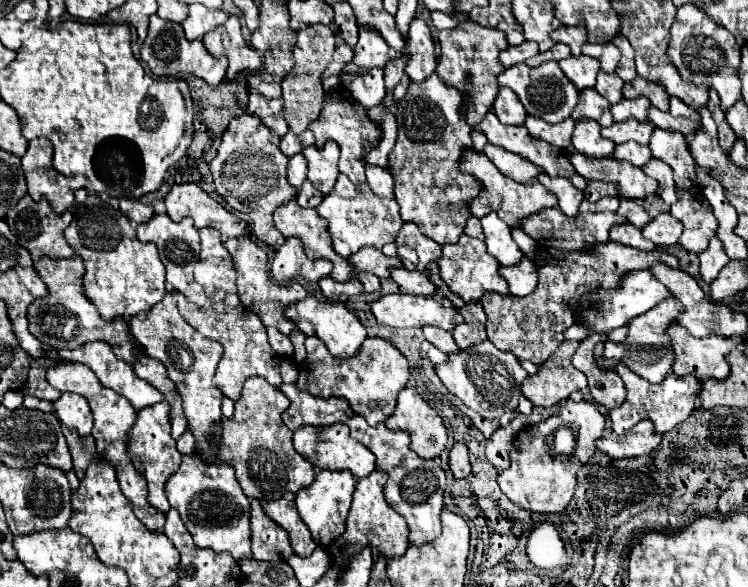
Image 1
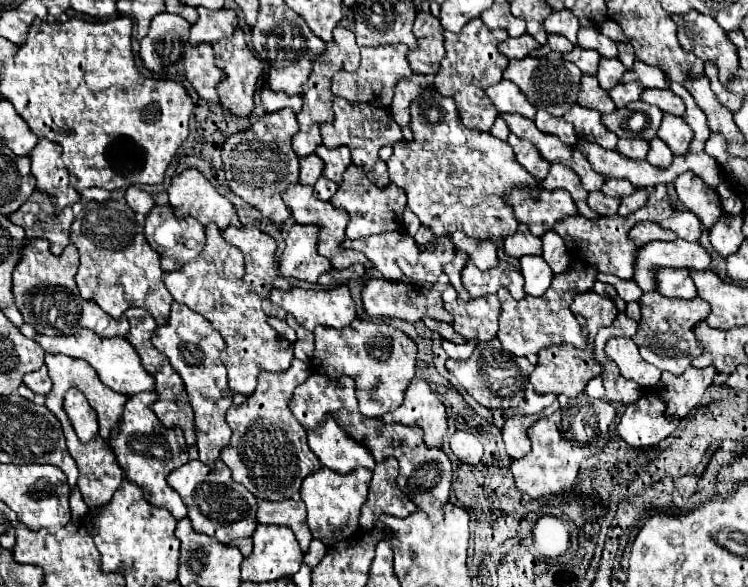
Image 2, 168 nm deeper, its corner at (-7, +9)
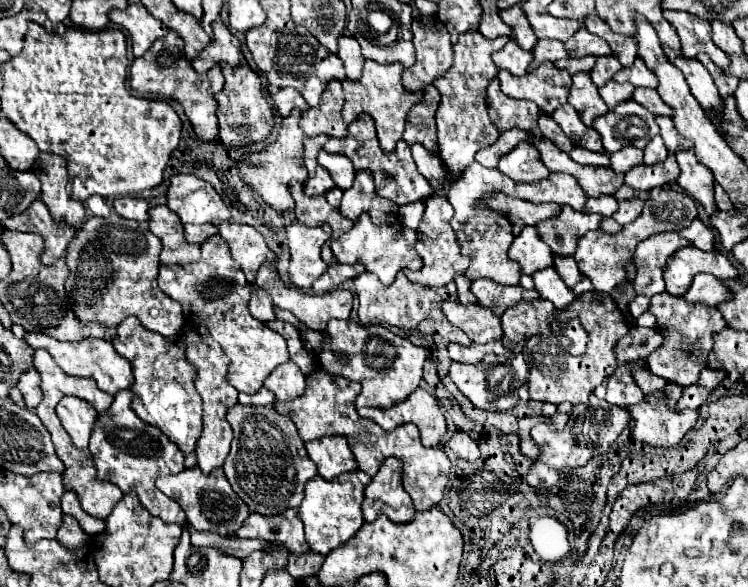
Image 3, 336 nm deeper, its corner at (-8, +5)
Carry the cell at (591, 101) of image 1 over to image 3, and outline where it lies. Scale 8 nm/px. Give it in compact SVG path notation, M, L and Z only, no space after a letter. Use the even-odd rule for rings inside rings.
M590 74L572 76L572 90L568 94L568 102L576 108L586 126L592 126L592 120L596 116L608 112L608 106L600 98L596 84L590 80Z

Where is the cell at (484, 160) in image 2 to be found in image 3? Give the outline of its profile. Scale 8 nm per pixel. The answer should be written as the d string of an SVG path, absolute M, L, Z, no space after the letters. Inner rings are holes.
M496 194L490 202L492 210L498 210L500 214L508 216L508 220L512 222L514 230L512 234L520 234L520 230L524 226L536 226L538 222L544 222L548 218L556 218L560 214L560 206L558 204L532 204L520 198L510 198L504 194Z

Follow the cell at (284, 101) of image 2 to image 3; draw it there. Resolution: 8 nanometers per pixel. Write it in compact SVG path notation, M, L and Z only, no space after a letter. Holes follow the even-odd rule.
M278 88L272 92L272 100L278 106L278 112L282 116L288 116L292 108L300 108L300 110L308 110L310 106L306 104L306 100L302 98L300 92L296 92L294 88Z

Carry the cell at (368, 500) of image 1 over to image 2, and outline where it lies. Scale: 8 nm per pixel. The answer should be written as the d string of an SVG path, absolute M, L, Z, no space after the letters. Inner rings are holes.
M387 458L379 462L373 470L373 480L369 484L369 498L361 510L361 528L371 530L379 516L395 516L395 518L407 518L411 512L417 510L417 506L397 488L397 460Z

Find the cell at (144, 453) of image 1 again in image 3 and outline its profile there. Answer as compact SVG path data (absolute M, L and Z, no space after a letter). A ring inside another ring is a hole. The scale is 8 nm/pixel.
M120 390L114 394L112 406L104 412L98 414L96 426L92 428L92 438L90 438L90 454L96 466L96 478L104 482L116 484L124 494L130 492L130 488L138 494L142 506L156 518L160 518L166 524L184 524L186 514L180 510L180 506L162 494L154 482L160 476L168 474L178 474L184 470L184 454L168 442L168 438L156 430L154 426L148 426L142 422L130 408L132 402L132 392L130 390Z

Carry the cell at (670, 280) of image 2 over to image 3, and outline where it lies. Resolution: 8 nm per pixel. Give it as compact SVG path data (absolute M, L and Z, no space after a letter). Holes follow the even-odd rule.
M696 274L690 290L684 294L684 300L704 302L708 306L718 306L728 298L732 298L732 290L728 290L722 280L712 278L712 274Z

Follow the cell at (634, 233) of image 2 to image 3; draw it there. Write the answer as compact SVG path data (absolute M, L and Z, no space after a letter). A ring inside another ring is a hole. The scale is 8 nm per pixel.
M676 232L668 234L656 234L644 242L638 244L634 252L634 264L638 268L638 276L634 282L636 294L644 296L654 296L666 290L664 286L664 270L666 270L666 260L680 248L690 246L690 242Z

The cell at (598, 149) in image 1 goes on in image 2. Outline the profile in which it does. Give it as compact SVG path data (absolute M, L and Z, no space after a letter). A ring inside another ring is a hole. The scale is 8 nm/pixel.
M577 104L563 118L575 126L575 134L579 138L587 138L587 140L593 140L593 142L601 144L607 150L615 150L619 138L615 134L611 134L611 130L607 130L603 126L601 112L587 110L587 108L581 108Z

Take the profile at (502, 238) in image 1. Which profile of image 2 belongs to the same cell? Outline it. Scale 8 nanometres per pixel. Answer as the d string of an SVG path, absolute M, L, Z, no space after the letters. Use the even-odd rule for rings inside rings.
M519 224L517 232L511 234L511 238L503 238L505 242L505 254L511 258L521 258L525 254L541 254L541 240L529 232L527 226Z

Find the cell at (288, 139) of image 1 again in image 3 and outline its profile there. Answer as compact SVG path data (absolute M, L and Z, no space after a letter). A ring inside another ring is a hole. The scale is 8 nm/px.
M320 134L316 138L304 138L304 162L306 162L306 168L308 168L308 174L312 176L316 172L316 154L322 150L322 146L328 142L328 136L326 134Z

